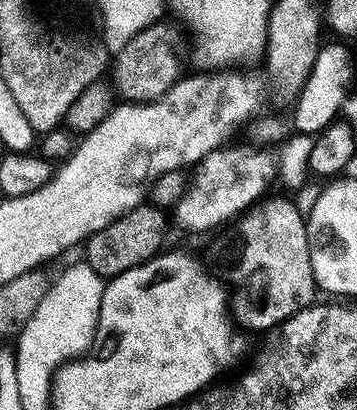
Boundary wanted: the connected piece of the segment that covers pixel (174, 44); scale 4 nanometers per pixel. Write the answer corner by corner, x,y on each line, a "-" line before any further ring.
165,21
152,22
143,28
143,32
131,36
131,40
127,40
127,45
120,52
112,55
111,85
118,99
126,102
154,102
182,77
184,70
181,69
185,62
187,66
187,38
180,25

